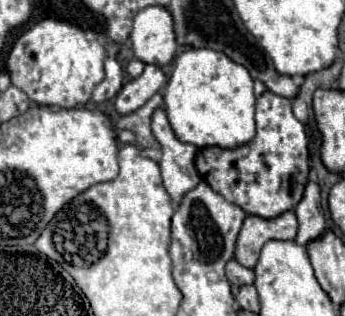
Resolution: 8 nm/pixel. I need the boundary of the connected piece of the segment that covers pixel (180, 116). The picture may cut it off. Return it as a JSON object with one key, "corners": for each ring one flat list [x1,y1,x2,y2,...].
{"corners":[[186,49,182,51,174,61,174,71,168,81,166,93,164,93,164,111,168,115,168,121,176,133,176,137,182,143,196,145,198,149,204,147,224,147,224,149,236,149,240,145,246,145,256,135,254,125,254,105,256,97,252,91,252,77,246,71,246,67,230,61,226,55,214,49]]}

